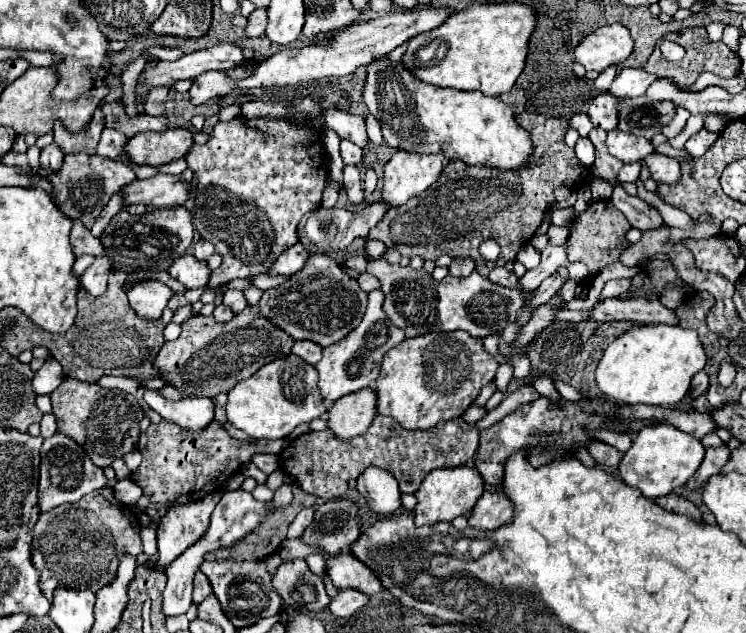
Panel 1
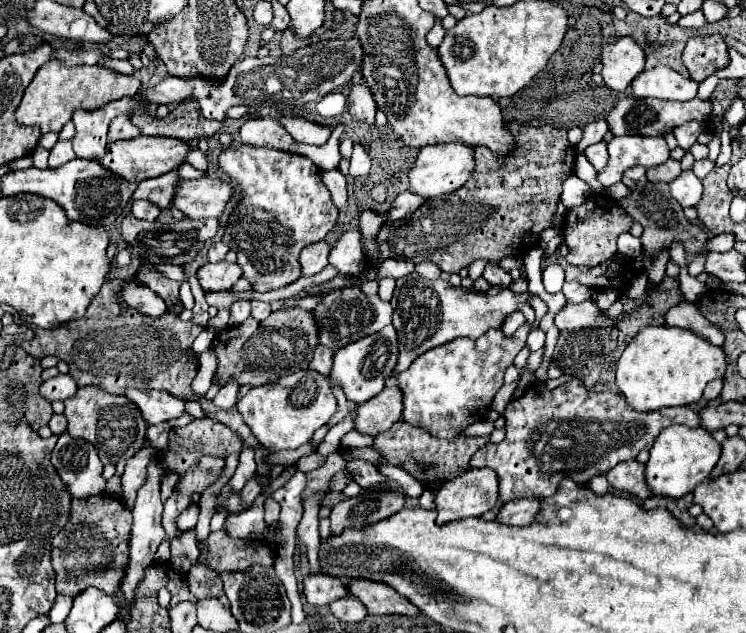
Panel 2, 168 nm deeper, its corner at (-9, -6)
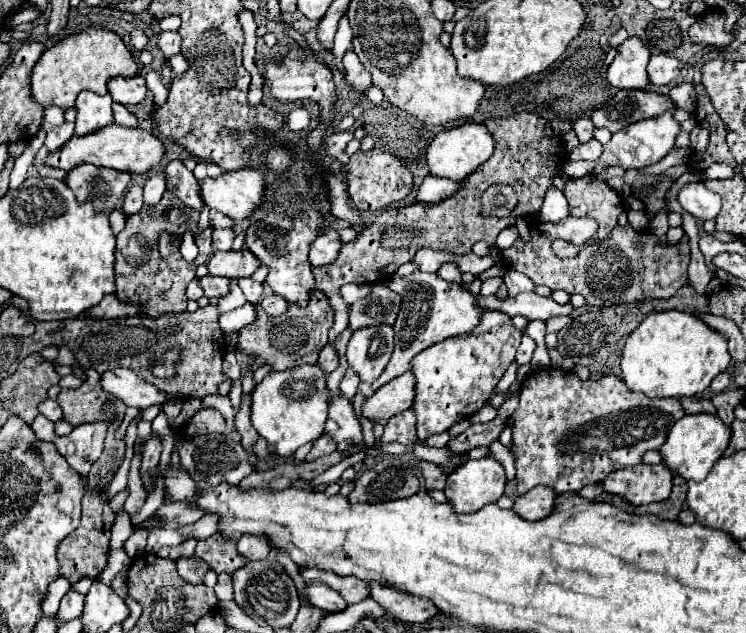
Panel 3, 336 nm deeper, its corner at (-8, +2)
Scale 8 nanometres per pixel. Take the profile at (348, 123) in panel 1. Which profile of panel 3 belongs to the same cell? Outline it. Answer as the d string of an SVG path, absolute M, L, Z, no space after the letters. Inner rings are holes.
M348 50L344 54L344 68L346 68L346 80L350 82L350 88L354 92L358 92L360 96L364 96L366 88L372 86L372 76L370 72L362 66L362 62L358 60L358 56L354 54L354 50Z

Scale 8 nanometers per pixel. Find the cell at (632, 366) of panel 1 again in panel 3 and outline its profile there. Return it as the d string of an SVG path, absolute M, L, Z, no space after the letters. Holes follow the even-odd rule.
M666 310L648 314L628 336L620 366L630 390L650 398L682 398L704 392L720 372L728 370L728 364L730 354L722 334L704 326L696 314Z

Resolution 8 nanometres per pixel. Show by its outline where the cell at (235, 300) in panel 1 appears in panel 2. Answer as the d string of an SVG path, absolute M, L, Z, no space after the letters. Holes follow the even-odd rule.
M257 300L251 302L251 316L253 316L255 320L265 320L269 314L271 314L269 304L265 304L265 302L257 302Z

